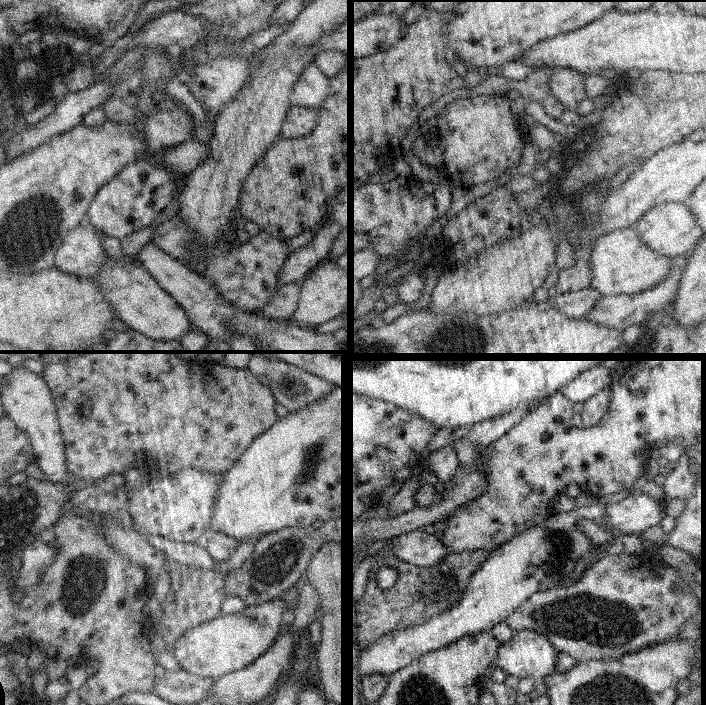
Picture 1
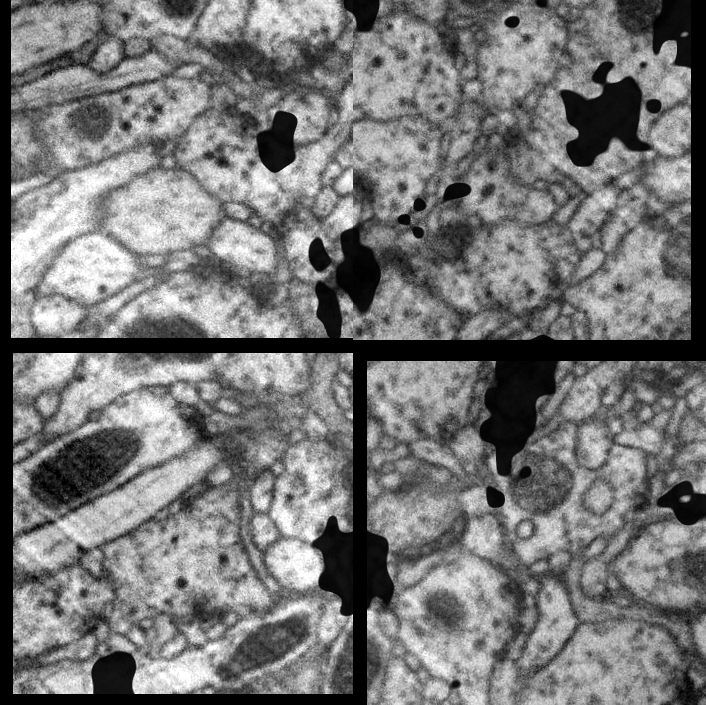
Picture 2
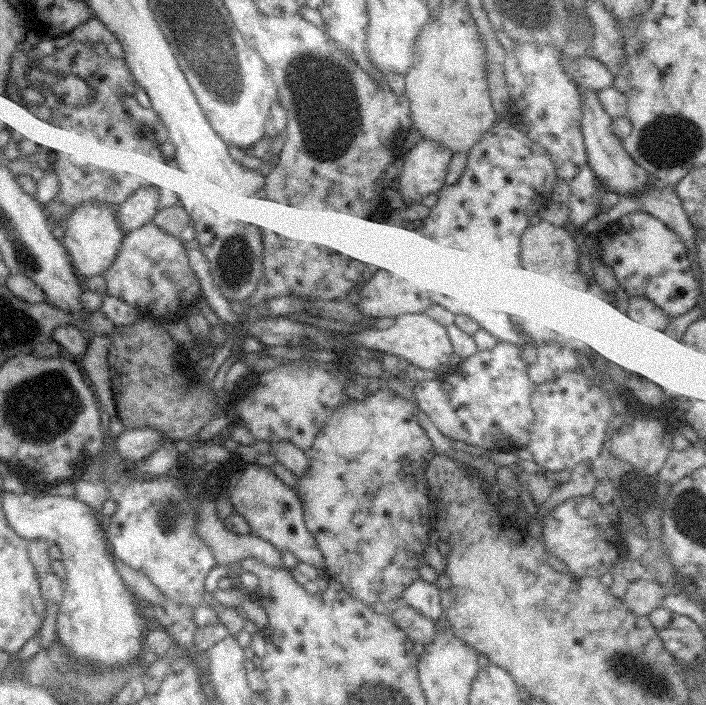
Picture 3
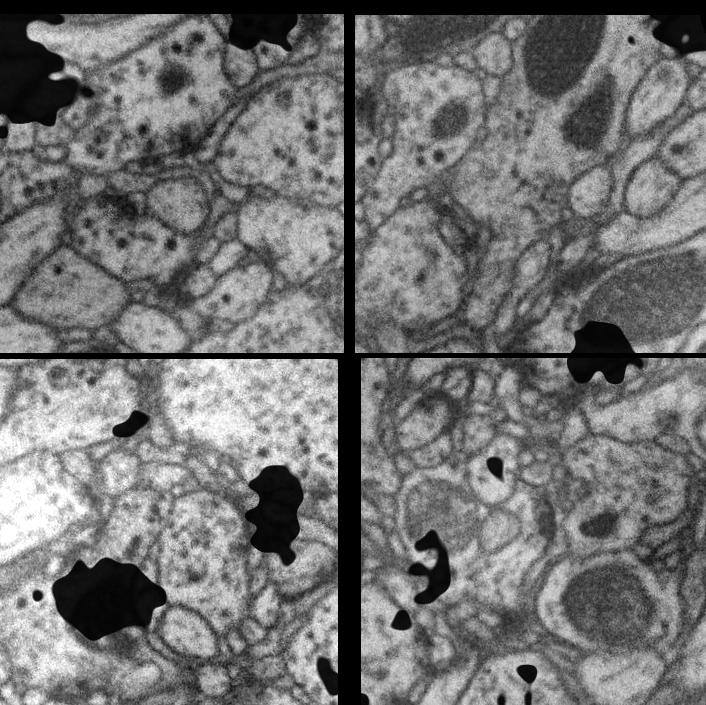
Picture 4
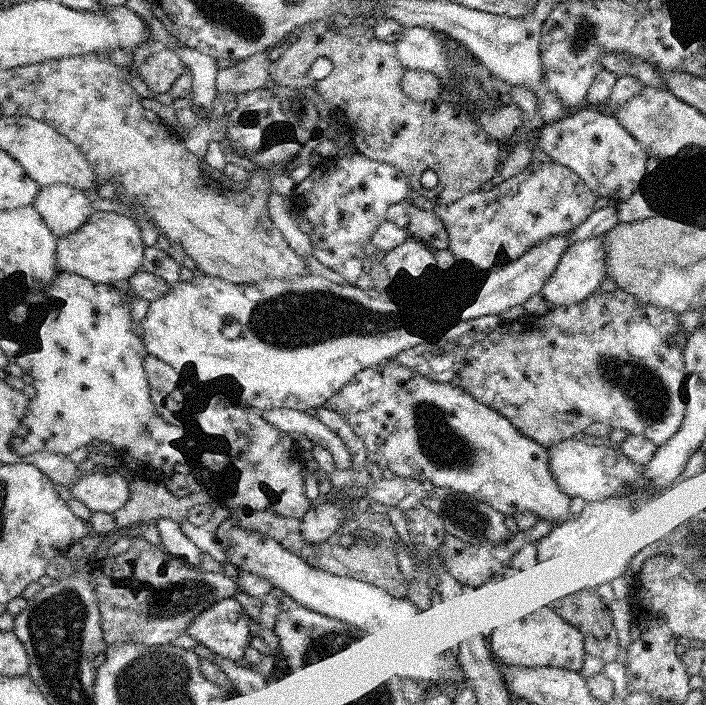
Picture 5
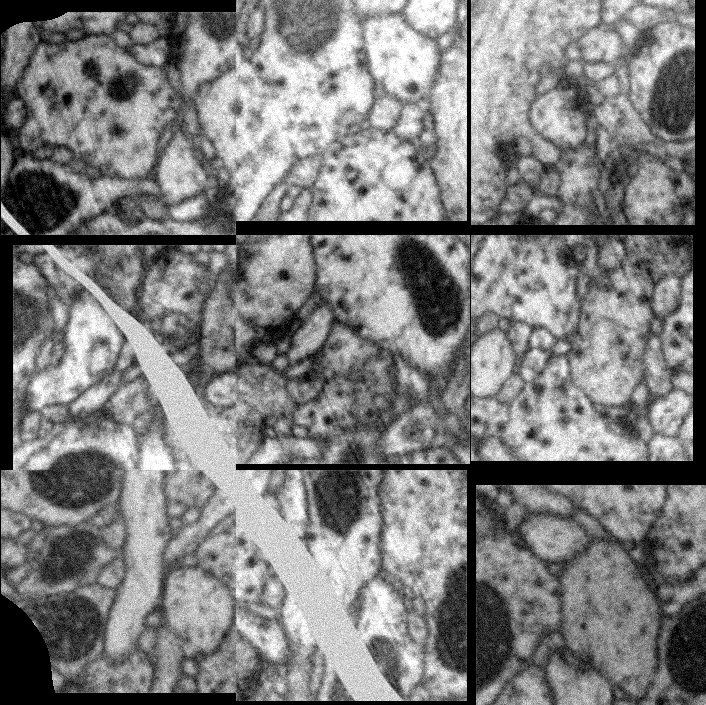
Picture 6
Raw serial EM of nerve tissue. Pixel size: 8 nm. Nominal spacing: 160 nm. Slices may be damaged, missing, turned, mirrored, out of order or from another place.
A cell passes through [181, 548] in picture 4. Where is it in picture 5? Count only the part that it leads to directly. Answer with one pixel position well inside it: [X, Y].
[470, 565]

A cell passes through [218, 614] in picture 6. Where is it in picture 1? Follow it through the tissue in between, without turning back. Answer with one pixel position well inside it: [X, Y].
[218, 648]

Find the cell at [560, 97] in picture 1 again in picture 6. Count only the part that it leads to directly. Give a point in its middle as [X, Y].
[601, 44]

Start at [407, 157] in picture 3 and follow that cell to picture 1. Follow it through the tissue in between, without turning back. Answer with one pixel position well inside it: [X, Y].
[138, 300]

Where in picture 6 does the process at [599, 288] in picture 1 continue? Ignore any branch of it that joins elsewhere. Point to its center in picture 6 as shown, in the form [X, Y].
[403, 62]

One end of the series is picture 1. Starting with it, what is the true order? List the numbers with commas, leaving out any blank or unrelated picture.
1, 5, 6, 3, 2, 4

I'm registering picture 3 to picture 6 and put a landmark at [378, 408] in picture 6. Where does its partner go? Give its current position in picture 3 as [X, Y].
[308, 346]

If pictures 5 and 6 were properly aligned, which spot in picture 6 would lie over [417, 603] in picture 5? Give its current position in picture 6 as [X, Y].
[166, 517]

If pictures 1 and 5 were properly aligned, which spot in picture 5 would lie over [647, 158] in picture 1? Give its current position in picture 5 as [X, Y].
[89, 147]

